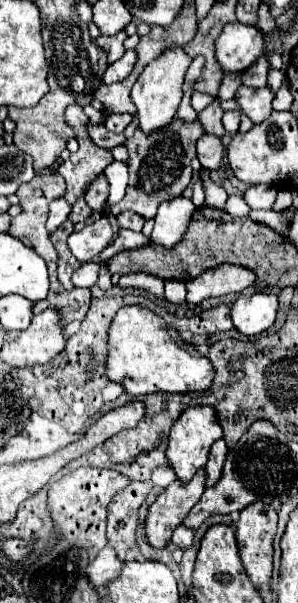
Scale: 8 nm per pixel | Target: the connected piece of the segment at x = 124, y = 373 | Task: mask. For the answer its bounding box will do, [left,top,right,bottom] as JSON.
[105,305,213,397]

